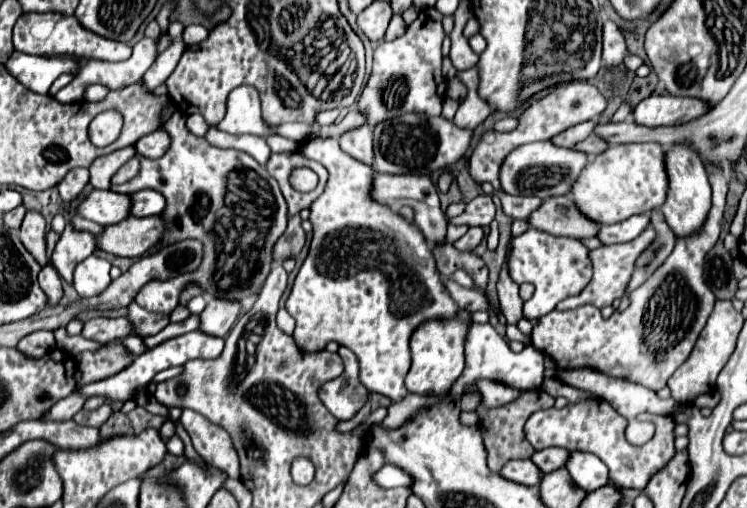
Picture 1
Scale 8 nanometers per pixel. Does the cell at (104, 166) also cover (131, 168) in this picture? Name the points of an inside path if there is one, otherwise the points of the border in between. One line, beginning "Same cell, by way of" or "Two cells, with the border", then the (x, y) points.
Two cells, with the border (112, 184), (111, 179), (113, 178), (113, 175), (115, 175), (115, 173), (127, 161), (129, 161), (129, 159), (132, 159), (134, 156), (136, 156)

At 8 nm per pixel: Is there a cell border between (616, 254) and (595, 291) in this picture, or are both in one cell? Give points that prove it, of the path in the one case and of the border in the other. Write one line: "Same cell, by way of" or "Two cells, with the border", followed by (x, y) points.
Same cell, by way of (607, 274)

